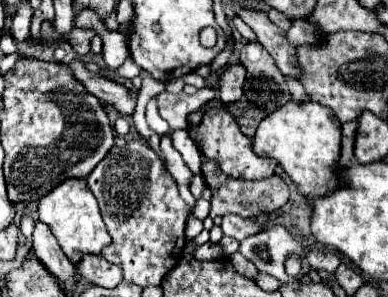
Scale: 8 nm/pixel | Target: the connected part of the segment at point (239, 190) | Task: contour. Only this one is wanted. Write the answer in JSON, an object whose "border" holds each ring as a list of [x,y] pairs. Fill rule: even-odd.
{"border":[[[202,156],[202,176],[204,176],[204,180],[208,182],[208,186],[212,190],[210,218],[224,216],[224,214],[230,214],[230,212],[234,212],[238,216],[258,216],[262,212],[272,214],[288,202],[288,186],[276,174],[272,178],[264,178],[264,180],[240,180],[240,178],[232,178],[228,174],[224,174],[216,166],[216,162]]]}

